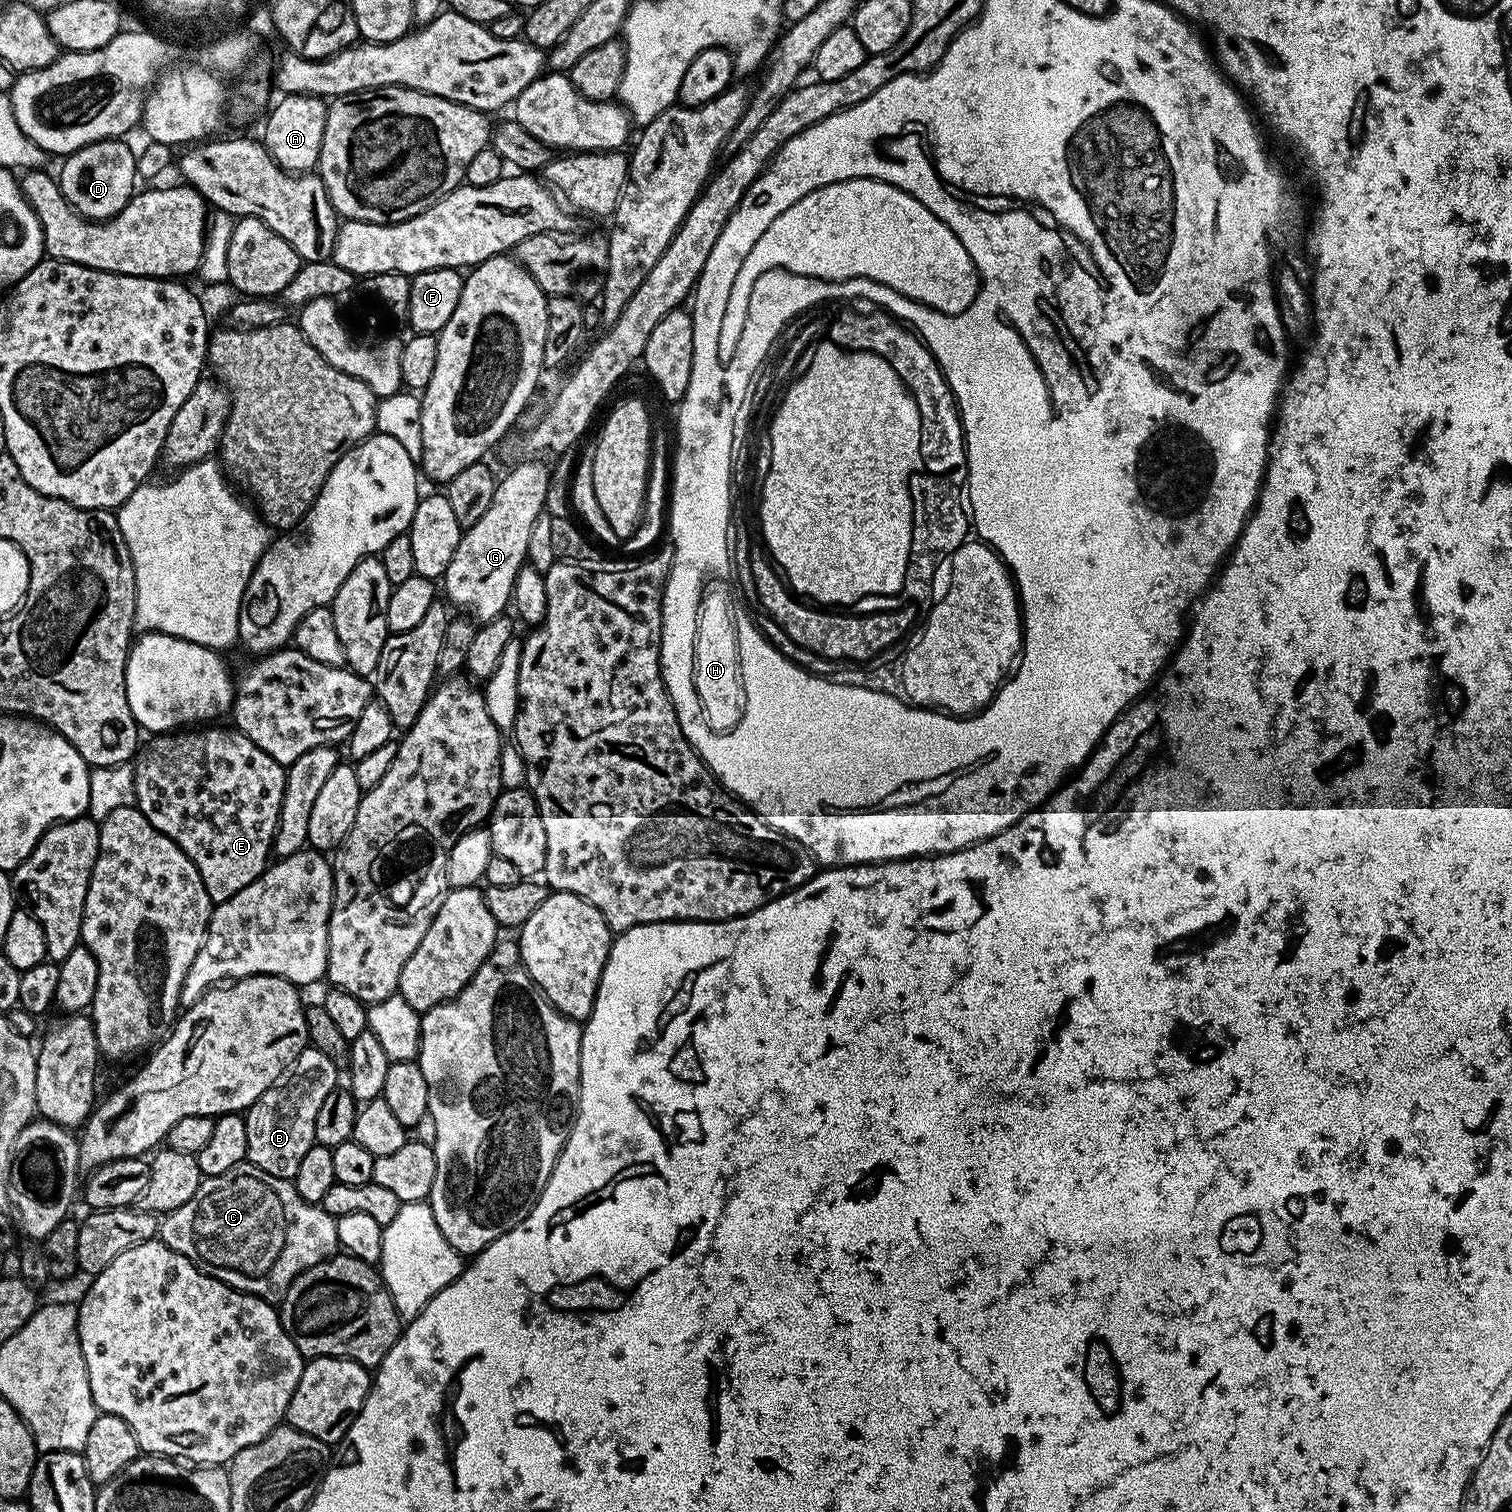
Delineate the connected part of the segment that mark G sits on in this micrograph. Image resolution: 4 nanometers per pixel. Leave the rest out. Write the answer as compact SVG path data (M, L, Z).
M524 459L528 460L499 477L490 510L486 510L474 526L463 529L458 550L454 550L454 558L450 558L442 577L442 592L448 595L447 603L453 609L461 608L465 617L480 624L488 624L505 615L518 570L524 567L528 558L530 530L534 530L534 522L545 511L548 468L540 461L543 459Z

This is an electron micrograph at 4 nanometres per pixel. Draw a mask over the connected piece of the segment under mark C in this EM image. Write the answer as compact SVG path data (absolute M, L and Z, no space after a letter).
M247 1162L235 1164L233 1168L217 1176L204 1176L200 1181L198 1190L194 1190L194 1198L190 1198L190 1202L186 1202L186 1206L178 1206L178 1210L167 1213L159 1221L158 1236L166 1246L170 1246L170 1250L174 1250L178 1254L190 1258L192 1265L199 1268L206 1275L212 1276L215 1280L220 1280L224 1284L229 1284L229 1286L236 1288L239 1292L249 1292L250 1295L259 1296L260 1299L269 1302L283 1300L286 1290L294 1282L294 1278L298 1278L298 1274L310 1270L310 1266L318 1266L318 1262L327 1260L338 1248L338 1230L336 1229L335 1216L331 1216L319 1204L308 1204L305 1202L298 1194L293 1181L274 1178L274 1174L266 1174L266 1170L258 1170L258 1166Z

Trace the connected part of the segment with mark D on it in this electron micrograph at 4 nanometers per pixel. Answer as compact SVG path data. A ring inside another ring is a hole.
M123 139L99 140L96 144L87 144L78 149L77 152L69 152L63 157L60 168L60 176L58 175L58 183L60 192L66 198L66 202L70 202L72 209L78 215L84 217L85 220L109 220L114 214L118 214L118 210L122 210L126 206L126 202L132 199L137 191L138 185L138 167L137 153L130 145L124 144Z

